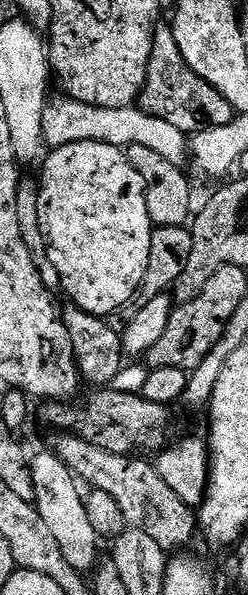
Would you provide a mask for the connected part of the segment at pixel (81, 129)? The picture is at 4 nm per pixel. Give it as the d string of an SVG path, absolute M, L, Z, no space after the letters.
M68 97L50 98L43 115L43 137L50 148L71 145L79 141L95 141L106 143L112 147L128 149L135 145L144 145L154 153L167 157L167 161L178 165L187 159L187 136L185 132L175 129L168 121L160 117L151 117L141 111L140 106L123 109L103 109L95 105L83 105L83 101L75 101Z

